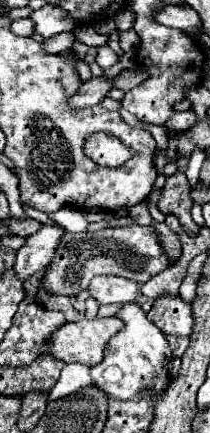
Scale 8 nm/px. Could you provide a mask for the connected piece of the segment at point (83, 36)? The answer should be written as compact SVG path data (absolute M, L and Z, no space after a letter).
M91 25L77 27L74 32L76 40L86 44L88 47L103 46L109 40L107 35L98 34Z

